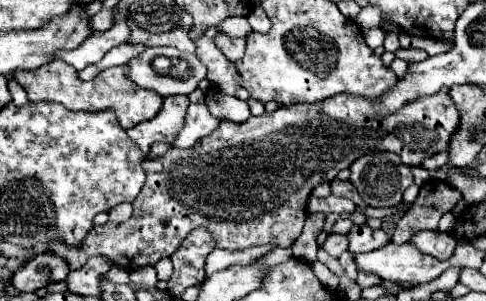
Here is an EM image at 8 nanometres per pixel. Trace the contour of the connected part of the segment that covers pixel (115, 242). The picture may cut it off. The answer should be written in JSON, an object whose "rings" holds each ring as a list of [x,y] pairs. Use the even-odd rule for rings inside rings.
{"rings":[[[445,87],[431,97],[423,97],[401,107],[385,119],[375,115],[371,99],[351,99],[351,95],[335,95],[313,105],[281,107],[273,113],[263,113],[261,117],[251,115],[243,123],[219,119],[217,129],[199,139],[195,147],[171,147],[163,157],[147,159],[143,163],[147,181],[133,201],[133,215],[125,223],[105,223],[101,227],[93,227],[81,249],[63,247],[63,243],[51,243],[51,251],[67,259],[71,269],[79,269],[89,257],[101,255],[125,271],[135,271],[169,257],[189,235],[189,231],[197,227],[207,229],[215,237],[217,247],[227,251],[239,251],[255,245],[291,247],[303,229],[307,217],[307,199],[313,187],[333,181],[341,169],[347,169],[361,155],[375,151],[397,153],[401,161],[411,167],[421,165],[423,159],[447,149],[457,125],[459,111],[453,109],[449,89]]]}

